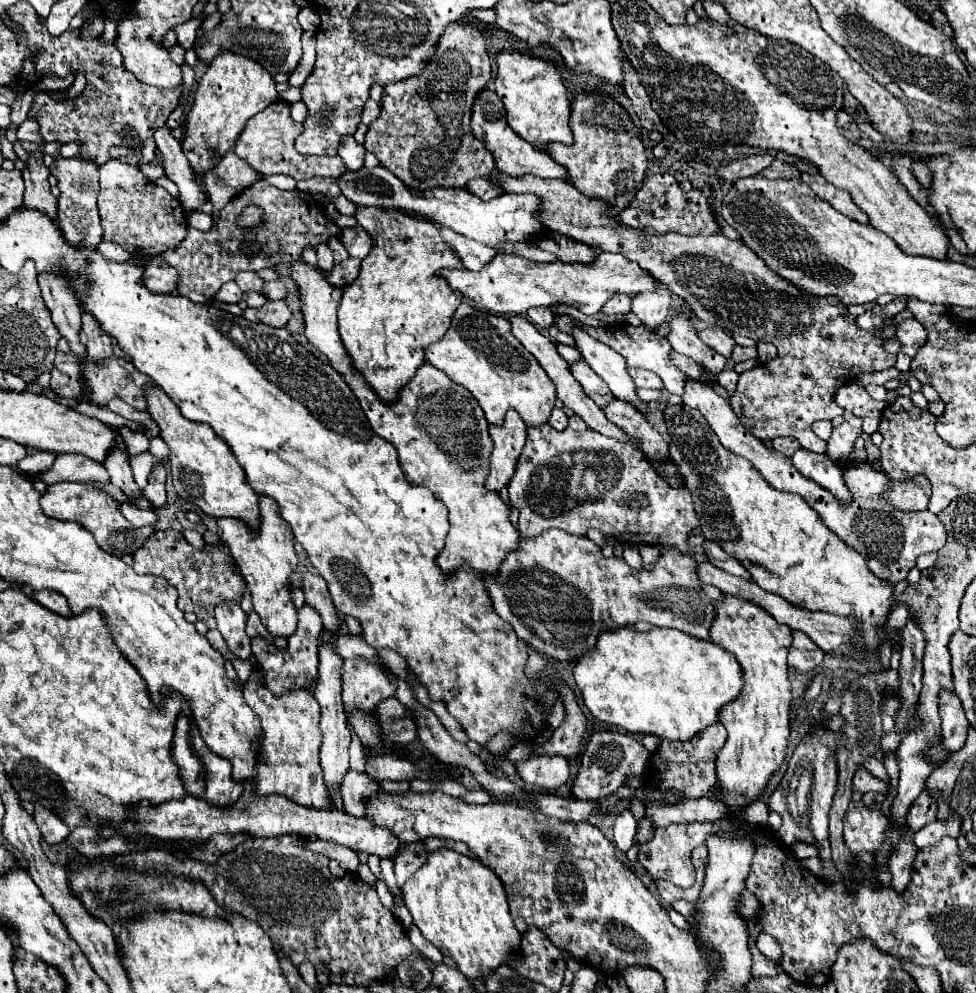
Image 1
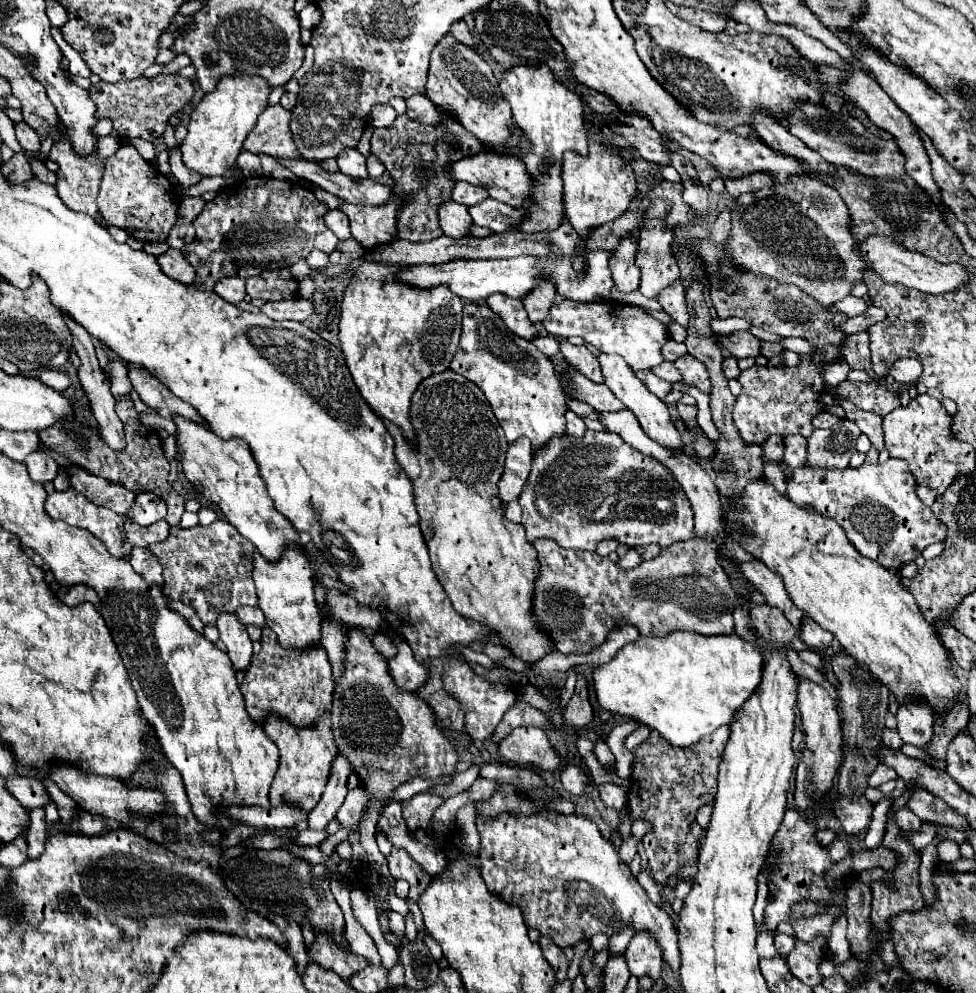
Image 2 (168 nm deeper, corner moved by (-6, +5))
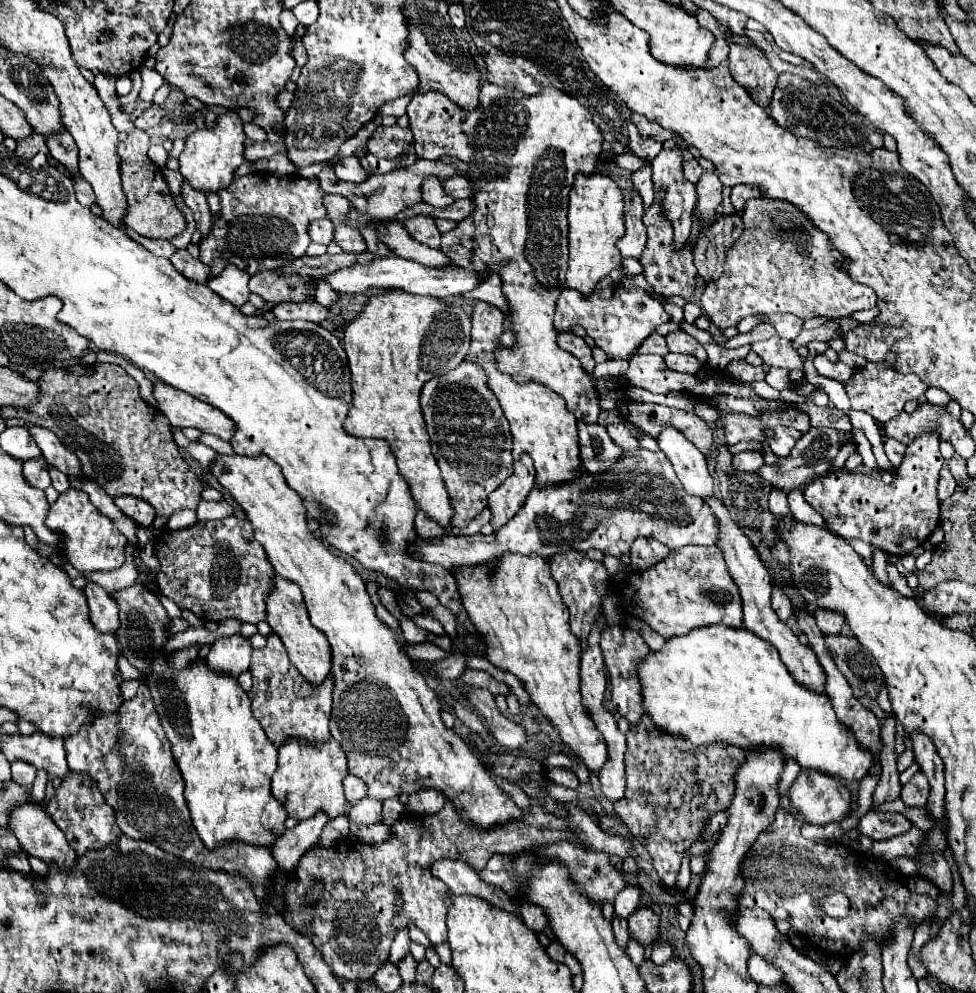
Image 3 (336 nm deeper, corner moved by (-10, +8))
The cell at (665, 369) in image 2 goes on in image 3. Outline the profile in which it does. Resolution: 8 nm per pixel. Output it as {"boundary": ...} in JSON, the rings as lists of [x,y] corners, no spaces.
{"boundary":[[[667,354],[665,356],[665,364],[667,368],[675,370],[675,372],[683,372],[683,374],[697,374],[703,364],[697,364],[697,360],[693,360],[691,356],[681,356],[681,354]]]}

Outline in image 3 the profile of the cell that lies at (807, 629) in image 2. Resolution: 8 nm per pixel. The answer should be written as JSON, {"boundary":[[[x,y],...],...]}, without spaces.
{"boundary":[[[817,608],[817,610],[813,612],[813,616],[815,616],[817,626],[821,628],[821,632],[823,632],[825,636],[829,636],[829,634],[839,634],[841,628],[843,628],[843,624],[845,624],[845,618],[843,618],[839,612],[825,612],[823,608]]]}

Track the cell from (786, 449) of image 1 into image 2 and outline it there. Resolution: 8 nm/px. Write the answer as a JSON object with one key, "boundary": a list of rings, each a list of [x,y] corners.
{"boundary":[[[773,435],[765,443],[761,443],[763,449],[763,461],[775,461],[779,463],[783,457],[783,437]]]}

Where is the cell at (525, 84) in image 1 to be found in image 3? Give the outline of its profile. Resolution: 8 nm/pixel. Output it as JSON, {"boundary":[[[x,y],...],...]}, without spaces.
{"boundary":[[[495,84],[481,86],[481,108],[473,112],[461,112],[441,92],[415,94],[407,106],[409,128],[415,138],[415,154],[425,160],[437,160],[437,156],[455,156],[465,160],[471,168],[471,184],[477,198],[477,212],[469,220],[461,220],[451,234],[443,234],[441,250],[451,262],[463,268],[487,268],[489,264],[505,264],[497,272],[503,280],[503,292],[513,304],[513,328],[517,332],[517,344],[511,350],[497,354],[499,368],[513,374],[515,380],[537,380],[547,388],[559,392],[577,420],[597,422],[601,412],[599,392],[593,386],[593,378],[581,368],[581,362],[557,344],[557,332],[553,328],[555,302],[565,286],[567,274],[567,204],[569,192],[577,172],[593,172],[601,154],[603,136],[593,124],[591,114],[573,96],[561,92],[555,86],[543,88],[539,94],[523,96],[525,100],[501,100],[509,96],[509,90]]]}

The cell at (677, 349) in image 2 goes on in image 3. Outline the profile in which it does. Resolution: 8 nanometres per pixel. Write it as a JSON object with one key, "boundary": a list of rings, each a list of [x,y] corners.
{"boundary":[[[653,332],[653,336],[649,336],[649,340],[645,340],[645,344],[641,344],[641,352],[639,354],[659,354],[659,356],[667,356],[669,348],[667,342],[661,334]]]}

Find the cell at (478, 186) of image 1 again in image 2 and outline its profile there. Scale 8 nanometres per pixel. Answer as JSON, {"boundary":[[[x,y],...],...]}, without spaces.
{"boundary":[[[465,181],[455,183],[455,187],[451,191],[451,199],[457,201],[457,203],[463,203],[467,207],[481,203],[485,197],[489,197],[489,193],[483,187],[477,187],[477,185],[471,185],[471,183],[465,183]]]}

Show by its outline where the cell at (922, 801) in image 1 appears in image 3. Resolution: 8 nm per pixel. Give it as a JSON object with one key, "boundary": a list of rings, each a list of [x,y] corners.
{"boundary":[[[917,772],[901,790],[901,800],[907,806],[927,806],[929,802],[929,782],[925,774]]]}

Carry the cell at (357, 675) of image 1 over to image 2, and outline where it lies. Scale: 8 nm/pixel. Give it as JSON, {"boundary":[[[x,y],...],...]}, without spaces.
{"boundary":[[[399,639],[399,653],[397,657],[389,661],[389,667],[391,667],[391,675],[397,687],[407,689],[407,691],[417,691],[429,679],[427,667],[415,661],[411,647],[405,641],[401,643],[401,639]]]}

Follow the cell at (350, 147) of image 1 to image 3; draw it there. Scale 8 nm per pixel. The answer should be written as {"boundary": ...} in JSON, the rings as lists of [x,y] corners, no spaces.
{"boundary":[[[357,156],[341,158],[335,166],[335,174],[337,174],[337,178],[347,180],[347,182],[361,182],[361,180],[367,178],[367,172],[361,166],[361,162],[357,160]]]}

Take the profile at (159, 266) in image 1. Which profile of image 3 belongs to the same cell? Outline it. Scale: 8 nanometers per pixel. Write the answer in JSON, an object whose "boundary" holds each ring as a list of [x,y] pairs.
{"boundary":[[[185,248],[177,250],[171,256],[171,264],[175,266],[177,272],[181,272],[189,280],[195,280],[197,284],[205,284],[209,278],[209,268],[205,264],[201,264],[201,260],[193,258]]]}

